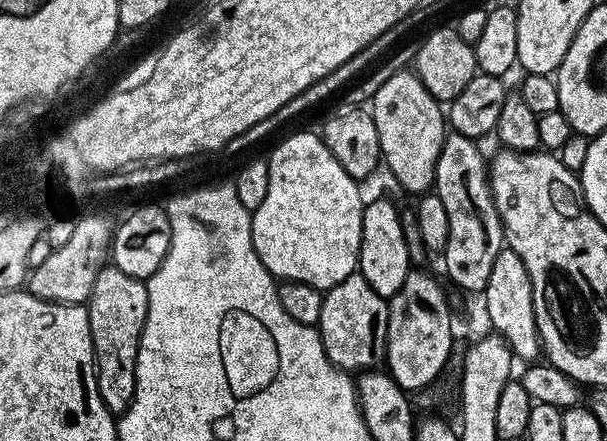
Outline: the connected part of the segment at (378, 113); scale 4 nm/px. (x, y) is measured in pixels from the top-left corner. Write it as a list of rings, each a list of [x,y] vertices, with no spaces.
[[[410,69],[398,71],[385,81],[374,95],[372,100],[372,114],[376,121],[376,133],[380,133],[380,149],[384,167],[394,174],[394,179],[406,191],[411,191],[414,197],[429,192],[434,185],[436,161],[442,152],[442,146],[448,134],[448,119],[444,114],[443,104],[424,89],[420,77]]]

